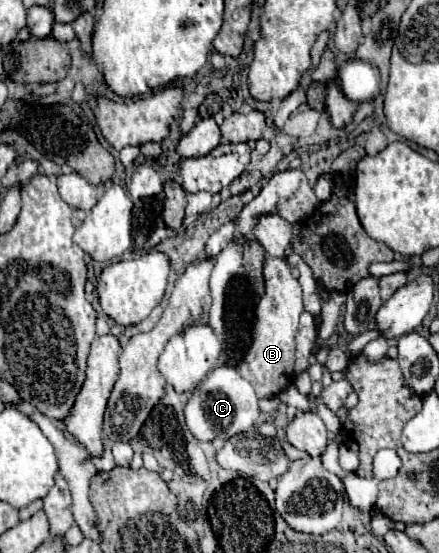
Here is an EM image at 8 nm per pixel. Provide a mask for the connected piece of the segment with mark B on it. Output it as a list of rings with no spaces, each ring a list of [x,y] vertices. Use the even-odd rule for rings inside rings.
[[[266,257],[263,277],[266,281],[266,293],[256,307],[252,347],[244,361],[238,365],[238,371],[252,383],[258,397],[274,397],[294,381],[294,337],[298,331],[298,317],[304,307],[300,283],[292,277],[292,267],[286,263],[286,259]]]

